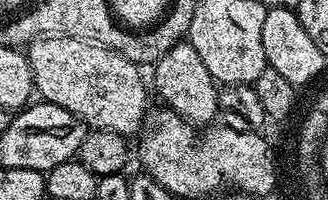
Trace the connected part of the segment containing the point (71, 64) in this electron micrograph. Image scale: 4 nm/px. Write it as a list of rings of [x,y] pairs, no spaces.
[[[38,38],[29,43],[27,57],[36,93],[46,102],[67,108],[67,112],[81,119],[86,127],[133,136],[146,125],[151,90],[146,75],[145,78],[141,75],[142,67],[127,60],[127,56],[119,56],[119,52],[96,46],[94,42]]]

